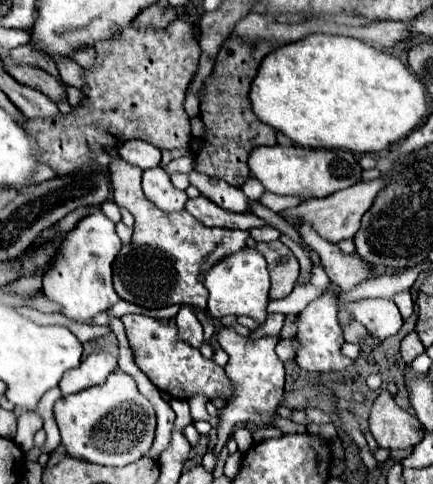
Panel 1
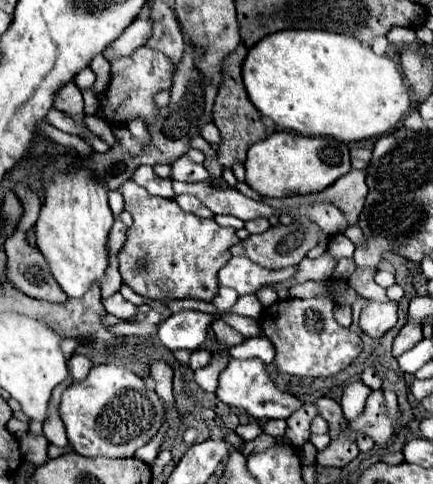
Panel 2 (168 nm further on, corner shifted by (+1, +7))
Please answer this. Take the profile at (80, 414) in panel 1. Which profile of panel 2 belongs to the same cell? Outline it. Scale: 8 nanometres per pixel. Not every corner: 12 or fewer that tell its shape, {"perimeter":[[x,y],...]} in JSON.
{"perimeter":[[95,365],[63,391],[79,455],[133,457],[163,425],[155,391]]}

